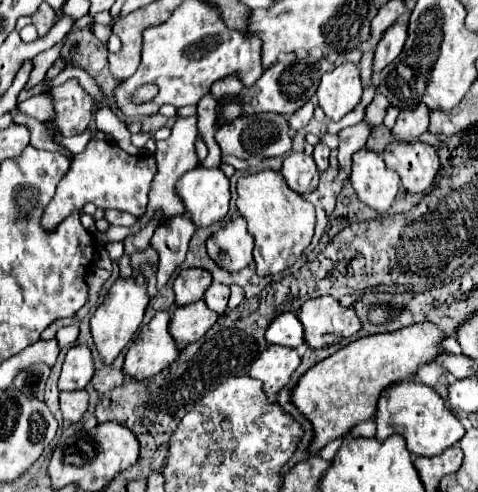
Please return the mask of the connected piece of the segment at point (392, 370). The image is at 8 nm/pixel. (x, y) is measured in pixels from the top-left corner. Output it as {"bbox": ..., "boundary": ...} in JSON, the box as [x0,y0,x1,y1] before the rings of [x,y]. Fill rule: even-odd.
{"bbox":[292,322,446,454],"boundary":[[[420,322],[400,328],[396,332],[374,334],[350,342],[326,360],[312,366],[300,378],[298,386],[292,392],[292,402],[312,422],[316,430],[316,438],[310,446],[310,452],[314,454],[322,450],[322,446],[326,446],[328,442],[346,436],[356,424],[374,418],[384,388],[414,378],[422,364],[430,364],[440,354],[444,354],[444,338],[446,334],[436,324]]]}

